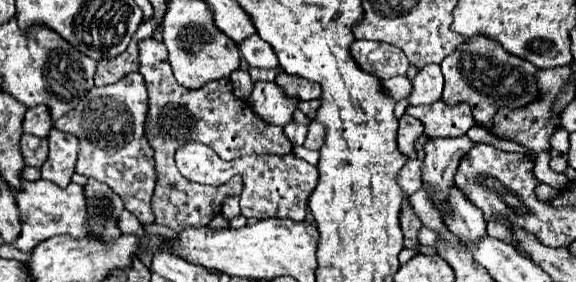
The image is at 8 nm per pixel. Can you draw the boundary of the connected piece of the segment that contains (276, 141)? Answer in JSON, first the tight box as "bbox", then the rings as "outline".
{"bbox":[139,38,293,232],"outline":[[[145,38],[143,42],[139,42],[139,72],[143,74],[149,92],[145,134],[153,148],[157,172],[157,186],[151,204],[155,224],[167,226],[175,232],[185,230],[187,226],[207,226],[221,212],[223,200],[239,196],[243,190],[241,174],[237,174],[223,186],[205,186],[183,178],[175,164],[175,152],[181,146],[189,142],[201,142],[213,148],[223,160],[237,160],[249,154],[291,154],[293,144],[287,140],[283,128],[271,126],[257,118],[251,106],[247,106],[247,100],[233,94],[229,78],[207,82],[199,90],[187,90],[179,86],[171,72],[167,48],[157,38]]]}

